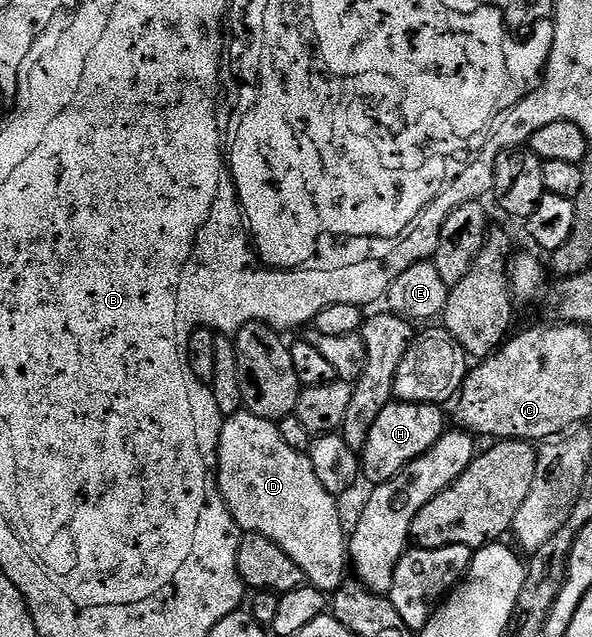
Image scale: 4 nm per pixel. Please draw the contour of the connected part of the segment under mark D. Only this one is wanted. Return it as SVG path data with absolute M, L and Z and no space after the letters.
M244 409L228 416L221 425L221 436L219 437L219 445L217 446L216 472L217 487L221 490L223 501L231 513L231 517L236 521L238 528L242 532L250 531L251 533L259 533L263 537L267 537L267 541L275 541L275 545L279 545L279 549L283 549L283 553L287 553L287 557L291 557L291 561L295 561L295 565L299 565L299 569L305 574L308 586L318 587L320 591L332 593L346 582L347 527L341 524L341 511L337 508L338 500L331 493L327 493L327 489L323 489L323 485L319 485L319 477L315 477L315 469L311 465L309 458L295 453L295 449L291 449L291 445L287 445L287 441L283 441L283 437L279 437L279 426L274 420L255 417L250 411Z

